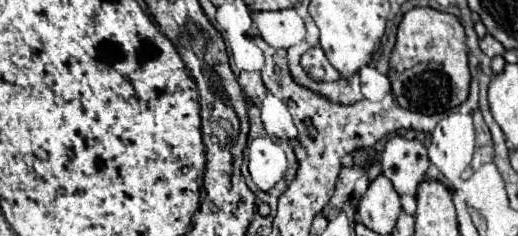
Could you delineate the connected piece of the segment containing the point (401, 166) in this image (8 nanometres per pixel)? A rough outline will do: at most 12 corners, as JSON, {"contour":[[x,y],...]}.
{"contour":[[394,136],[382,174],[398,196],[416,196],[430,160],[422,142]]}

